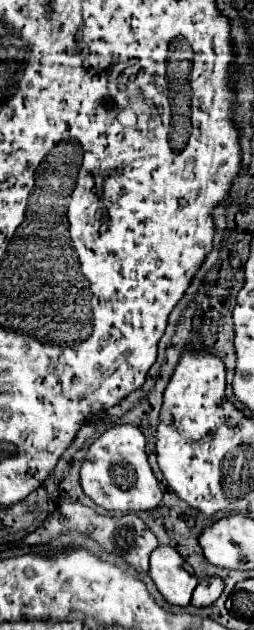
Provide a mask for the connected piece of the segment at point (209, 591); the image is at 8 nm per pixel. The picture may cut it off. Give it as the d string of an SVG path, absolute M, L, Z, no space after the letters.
M218 576L200 580L200 584L196 586L194 594L192 594L192 604L194 606L210 606L212 602L218 600L218 596L222 594L222 580L218 580Z

